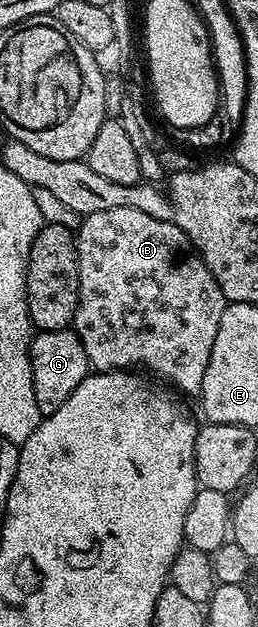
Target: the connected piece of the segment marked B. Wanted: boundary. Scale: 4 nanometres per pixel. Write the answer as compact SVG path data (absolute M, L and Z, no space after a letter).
M133 206L99 210L83 215L79 222L80 230L75 231L75 236L80 302L76 305L72 326L78 340L82 340L82 348L86 348L89 367L96 372L129 368L153 370L148 372L161 374L156 376L177 391L199 395L226 300L192 241L169 219L155 218Z

